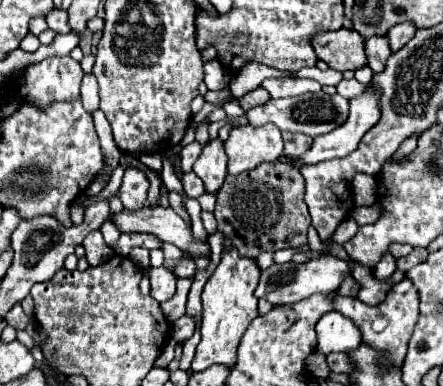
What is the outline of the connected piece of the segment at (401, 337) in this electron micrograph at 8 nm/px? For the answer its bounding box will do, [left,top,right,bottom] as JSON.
[333,277,419,367]

